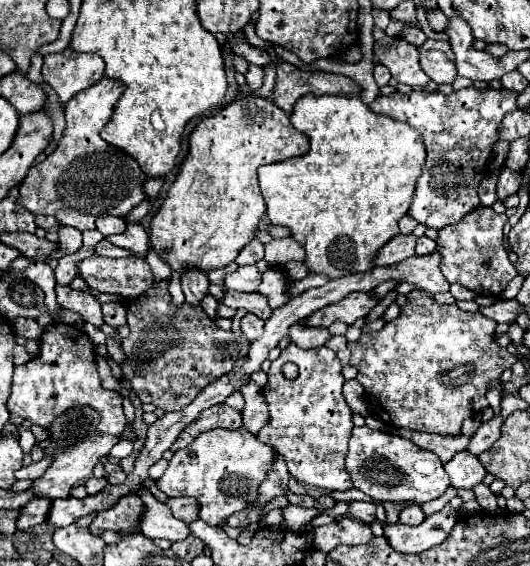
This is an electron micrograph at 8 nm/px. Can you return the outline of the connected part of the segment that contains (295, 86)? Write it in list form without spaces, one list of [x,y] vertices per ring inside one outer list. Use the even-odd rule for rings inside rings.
[[[281,61],[277,65],[277,83],[273,87],[273,103],[277,107],[293,109],[295,101],[305,95],[337,95],[337,93],[359,93],[359,87],[343,75],[333,75],[325,71],[301,69],[297,65]]]

